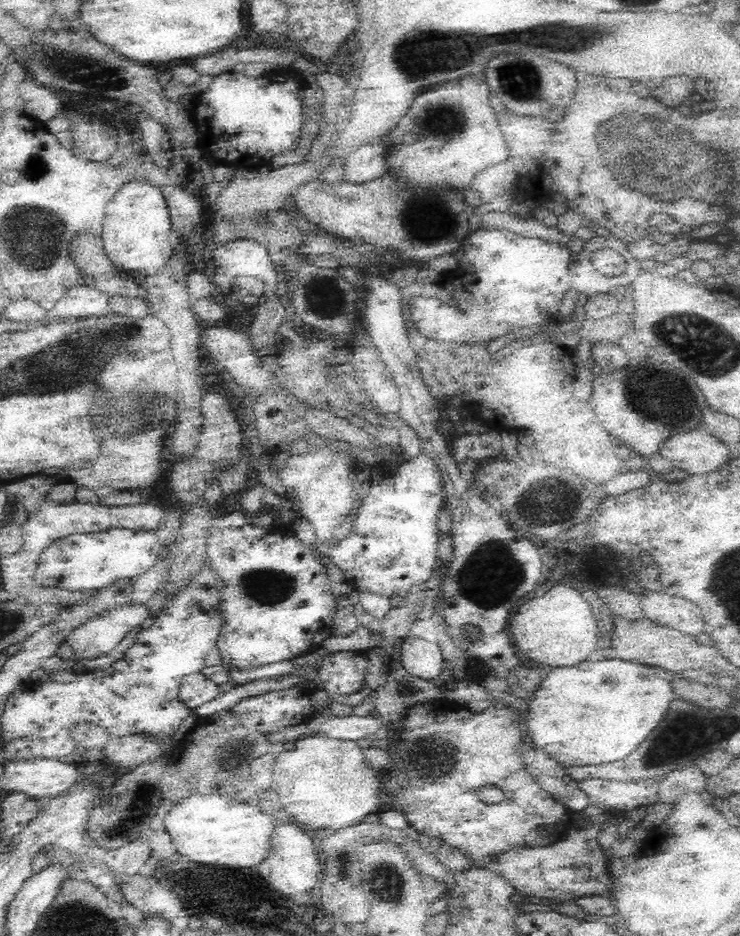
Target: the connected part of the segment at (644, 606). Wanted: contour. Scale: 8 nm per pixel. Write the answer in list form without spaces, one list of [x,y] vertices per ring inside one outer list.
[[[642,592],[640,608],[643,616],[657,625],[672,628],[684,635],[699,638],[706,626],[702,612],[692,602],[678,596],[666,596],[658,592]]]

